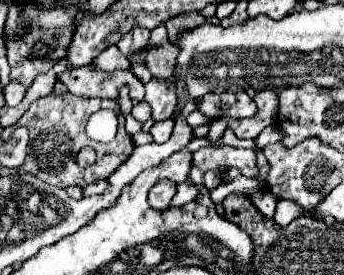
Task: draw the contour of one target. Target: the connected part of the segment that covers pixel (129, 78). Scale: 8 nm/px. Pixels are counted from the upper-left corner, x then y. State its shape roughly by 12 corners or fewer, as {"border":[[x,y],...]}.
{"border":[[86,65],[62,73],[72,95],[118,99],[128,85],[132,101],[144,85],[132,71],[108,75]]}

